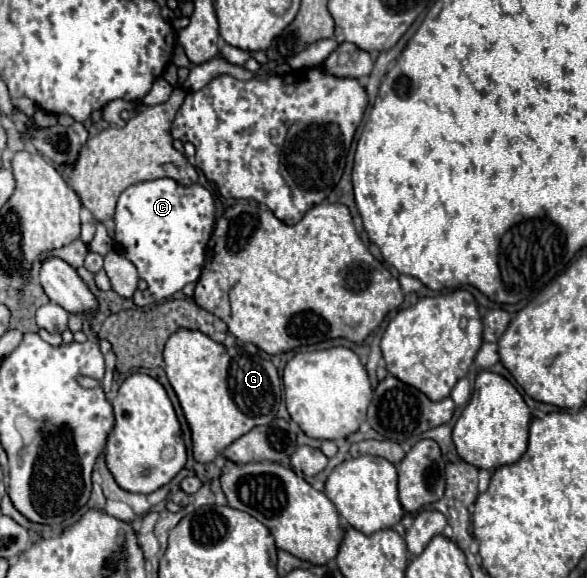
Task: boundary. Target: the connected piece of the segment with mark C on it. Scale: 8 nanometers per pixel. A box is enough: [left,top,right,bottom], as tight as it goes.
[115,178,215,306]

